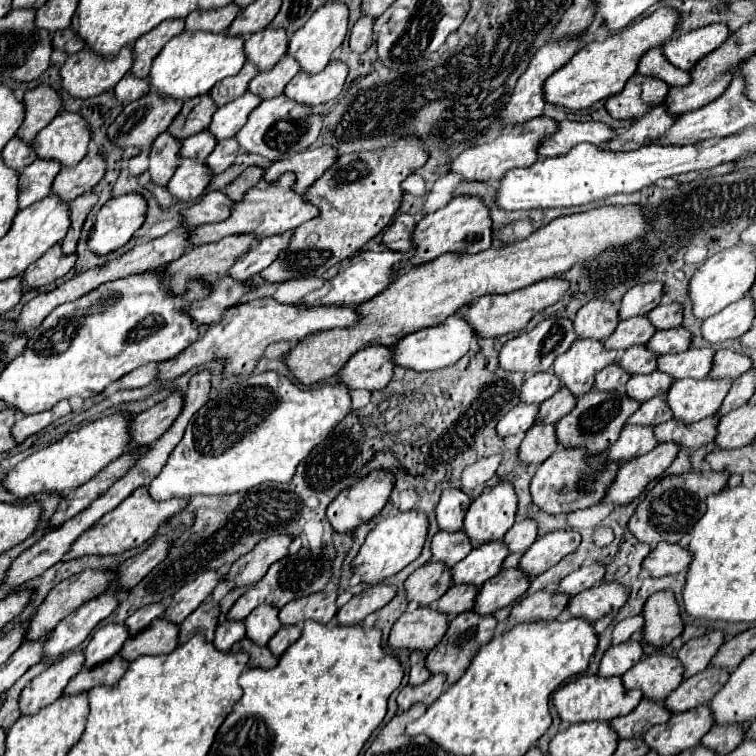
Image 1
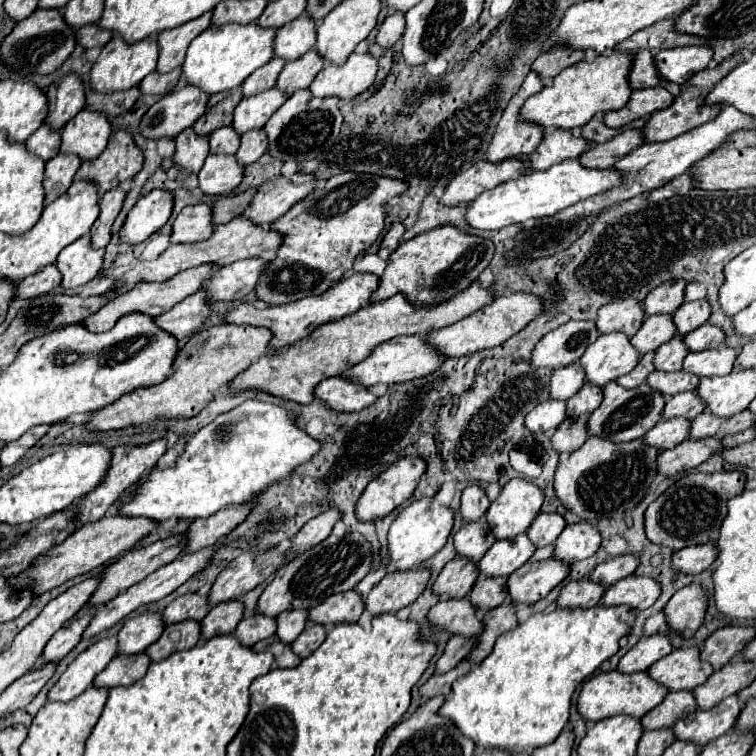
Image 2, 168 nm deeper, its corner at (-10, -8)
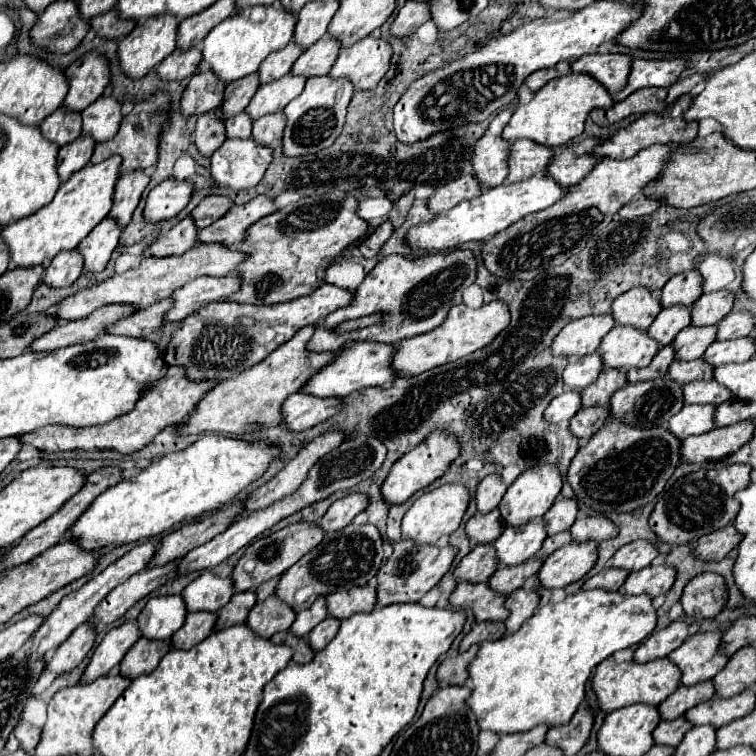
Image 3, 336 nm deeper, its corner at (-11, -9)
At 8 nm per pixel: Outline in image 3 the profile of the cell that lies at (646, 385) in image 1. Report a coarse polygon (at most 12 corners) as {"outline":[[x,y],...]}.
{"outline":[[703,359],[675,361],[667,377],[679,385],[711,381],[713,367]]}

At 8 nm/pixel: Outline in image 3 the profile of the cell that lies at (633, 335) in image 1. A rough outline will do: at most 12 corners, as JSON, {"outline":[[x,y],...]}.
{"outline":[[691,309],[659,311],[647,335],[665,347],[689,323]]}

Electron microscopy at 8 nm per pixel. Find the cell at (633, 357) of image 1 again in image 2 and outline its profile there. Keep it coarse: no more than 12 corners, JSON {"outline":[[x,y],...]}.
{"outline":[[676,334],[656,350],[654,366],[676,372],[690,350]]}

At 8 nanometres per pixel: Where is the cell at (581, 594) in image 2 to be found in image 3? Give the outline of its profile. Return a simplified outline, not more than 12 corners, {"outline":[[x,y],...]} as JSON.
{"outline":[[605,569],[583,583],[581,589],[619,591],[629,573]]}

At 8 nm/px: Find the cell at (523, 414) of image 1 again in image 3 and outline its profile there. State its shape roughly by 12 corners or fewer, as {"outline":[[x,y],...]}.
{"outline":[[565,391],[543,413],[547,423],[567,423],[581,409],[579,393]]}

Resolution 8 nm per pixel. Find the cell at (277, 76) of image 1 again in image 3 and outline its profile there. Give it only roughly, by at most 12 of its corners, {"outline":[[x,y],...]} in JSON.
{"outline":[[321,37],[295,61],[291,73],[327,75],[339,43]]}

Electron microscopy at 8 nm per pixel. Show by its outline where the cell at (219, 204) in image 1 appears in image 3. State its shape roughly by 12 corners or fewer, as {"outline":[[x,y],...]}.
{"outline":[[191,215],[181,219],[149,249],[155,257],[183,255],[197,243]]}

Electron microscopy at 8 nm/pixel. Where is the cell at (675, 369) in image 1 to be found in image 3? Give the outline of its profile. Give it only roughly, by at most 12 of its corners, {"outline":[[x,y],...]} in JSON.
{"outline":[[749,337],[715,341],[703,353],[713,367],[745,363],[755,355]]}

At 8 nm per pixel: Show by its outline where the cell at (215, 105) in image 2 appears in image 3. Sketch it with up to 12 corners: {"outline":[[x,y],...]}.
{"outline":[[257,73],[225,87],[223,121],[241,113],[259,89]]}

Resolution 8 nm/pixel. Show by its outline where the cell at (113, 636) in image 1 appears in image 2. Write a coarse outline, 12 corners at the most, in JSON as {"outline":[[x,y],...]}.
{"outline":[[162,612],[128,618],[118,654],[138,654],[166,628]]}

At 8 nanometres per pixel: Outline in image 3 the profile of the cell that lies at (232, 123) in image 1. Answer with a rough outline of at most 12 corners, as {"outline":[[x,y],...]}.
{"outline":[[283,75],[261,85],[245,113],[257,121],[281,111],[305,87]]}

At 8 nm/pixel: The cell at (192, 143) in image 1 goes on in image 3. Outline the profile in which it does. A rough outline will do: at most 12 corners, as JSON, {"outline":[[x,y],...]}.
{"outline":[[245,113],[225,121],[227,139],[249,139],[253,121]]}

